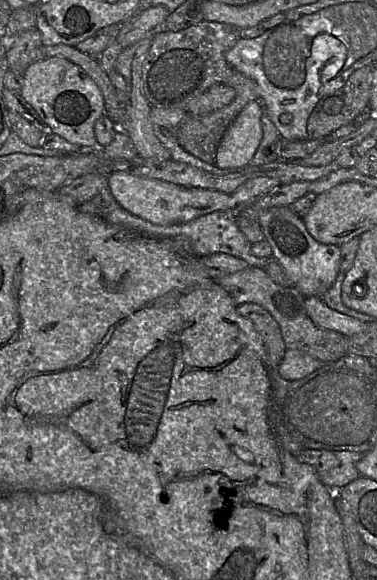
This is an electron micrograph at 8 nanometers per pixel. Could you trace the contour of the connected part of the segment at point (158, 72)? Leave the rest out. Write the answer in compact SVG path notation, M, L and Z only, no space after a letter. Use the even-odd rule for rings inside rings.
M205 21L189 26L176 32L155 31L152 34L152 43L142 65L141 84L142 92L151 107L168 108L191 97L202 94L215 84L224 84L233 69L225 59L225 54L240 38L239 30L225 23Z

